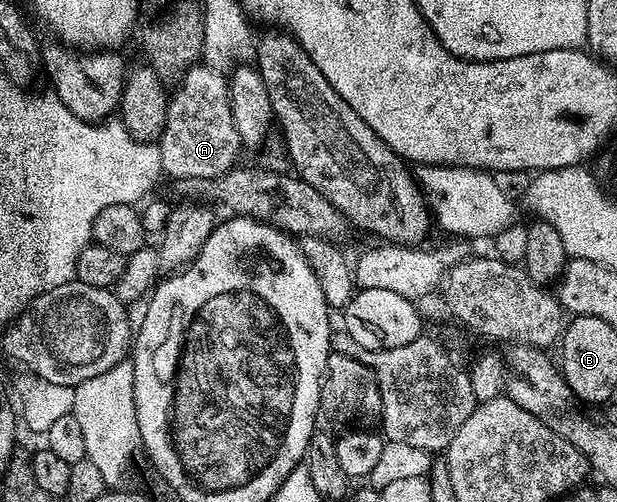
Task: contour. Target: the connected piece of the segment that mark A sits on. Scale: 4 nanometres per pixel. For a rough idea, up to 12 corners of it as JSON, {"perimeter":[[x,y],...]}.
{"perimeter":[[227,78],[177,82],[157,146],[175,182],[235,168],[243,144]]}

